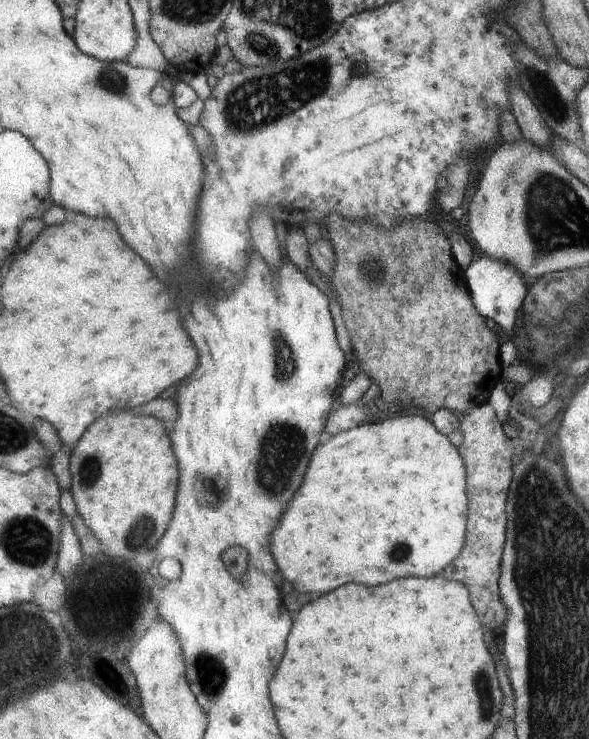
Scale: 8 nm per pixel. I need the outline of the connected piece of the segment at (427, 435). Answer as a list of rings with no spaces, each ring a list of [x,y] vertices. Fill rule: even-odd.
[[[405,410],[397,417],[379,422],[369,422],[355,428],[333,435],[328,442],[319,443],[315,451],[315,460],[311,460],[311,472],[307,472],[307,480],[299,490],[299,496],[287,508],[287,516],[283,516],[283,524],[275,530],[275,540],[271,540],[275,562],[283,576],[295,586],[295,590],[311,594],[327,594],[345,586],[349,582],[379,586],[389,584],[407,576],[435,576],[443,572],[453,560],[459,558],[466,546],[467,520],[470,518],[470,498],[467,494],[467,469],[462,454],[448,435],[441,434],[433,425],[431,418],[420,412]]]

